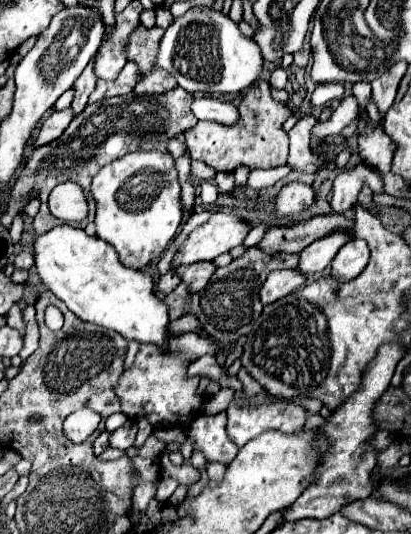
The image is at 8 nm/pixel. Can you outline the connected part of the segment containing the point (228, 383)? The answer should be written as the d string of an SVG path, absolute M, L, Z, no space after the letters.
M205 355L205 357L199 357L193 363L189 363L187 377L209 379L209 381L215 381L221 389L233 389L235 393L241 391L241 383L239 383L237 375L229 377L227 365L221 365L215 355Z

